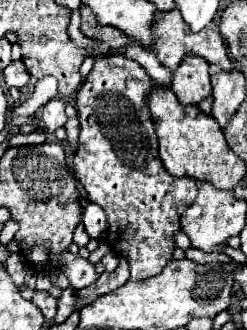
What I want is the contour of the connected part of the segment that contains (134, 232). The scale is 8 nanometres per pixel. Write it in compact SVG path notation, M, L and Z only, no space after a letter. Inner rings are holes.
M117 56L117 64L111 58L99 58L93 64L87 80L77 92L77 112L81 122L79 148L73 158L73 168L77 180L83 184L89 202L101 206L107 214L107 244L115 254L121 254L129 262L131 280L147 280L163 272L163 268L171 262L175 240L173 236L181 230L179 218L189 208L199 192L197 182L193 178L173 178L161 158L159 158L159 142L155 136L155 126L151 120L151 112L147 106L147 96L153 88L151 76L147 76L145 68L135 60L125 56Z

